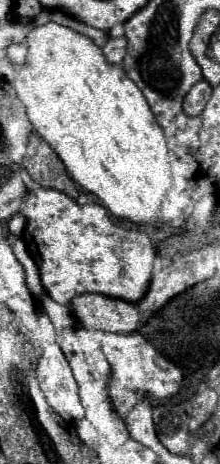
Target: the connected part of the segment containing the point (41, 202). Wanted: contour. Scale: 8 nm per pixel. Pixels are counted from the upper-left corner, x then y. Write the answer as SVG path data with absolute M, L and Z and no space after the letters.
M43 187L31 189L27 197L23 199L19 211L25 217L23 233L29 233L31 237L29 239L31 249L33 249L31 255L37 261L43 287L57 303L67 305L69 295L77 295L83 291L101 293L101 295L131 301L131 303L137 303L143 299L151 283L151 269L153 269L153 259L155 259L153 245L145 233L129 231L125 226L113 220L110 214L107 215L107 211L101 205L89 203L89 205L79 207L73 199L69 199L65 193L55 191L55 189L43 189Z

